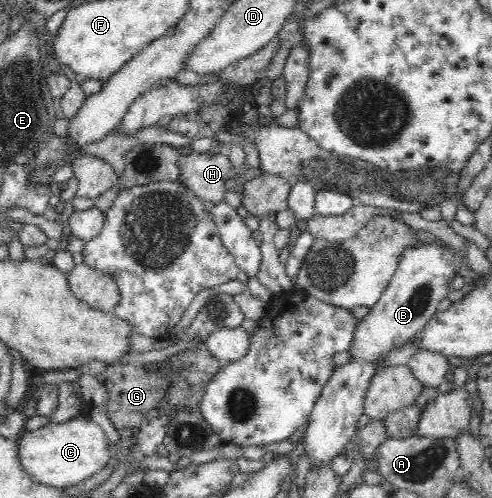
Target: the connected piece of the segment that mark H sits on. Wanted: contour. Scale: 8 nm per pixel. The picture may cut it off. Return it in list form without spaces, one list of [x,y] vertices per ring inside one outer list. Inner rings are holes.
[[[224,152],[192,153],[180,156],[177,161],[179,180],[188,190],[203,202],[220,204],[226,200],[230,190],[244,196],[246,176],[242,168],[234,168],[229,156]],[[238,171],[238,174],[236,172]]]

